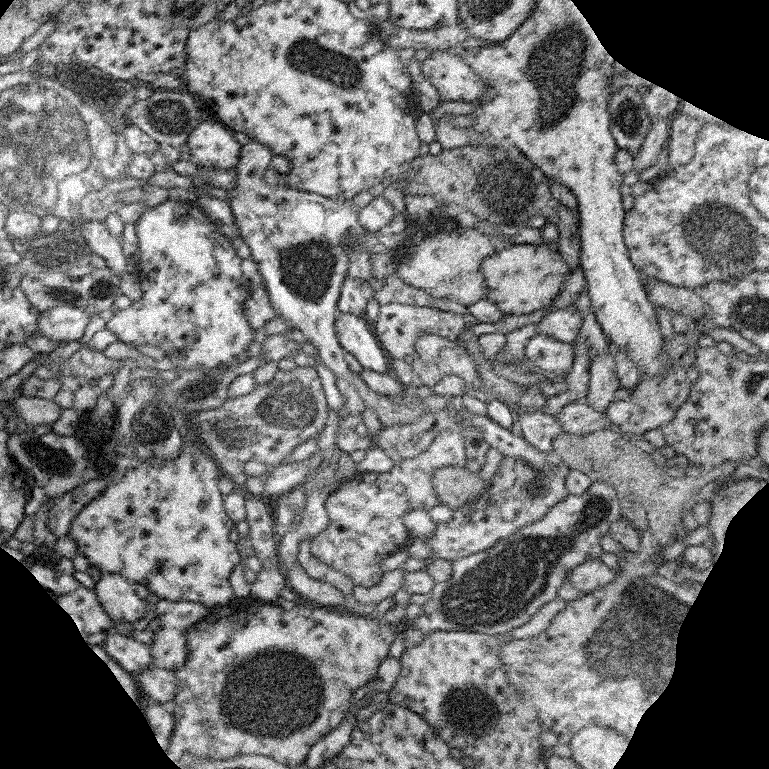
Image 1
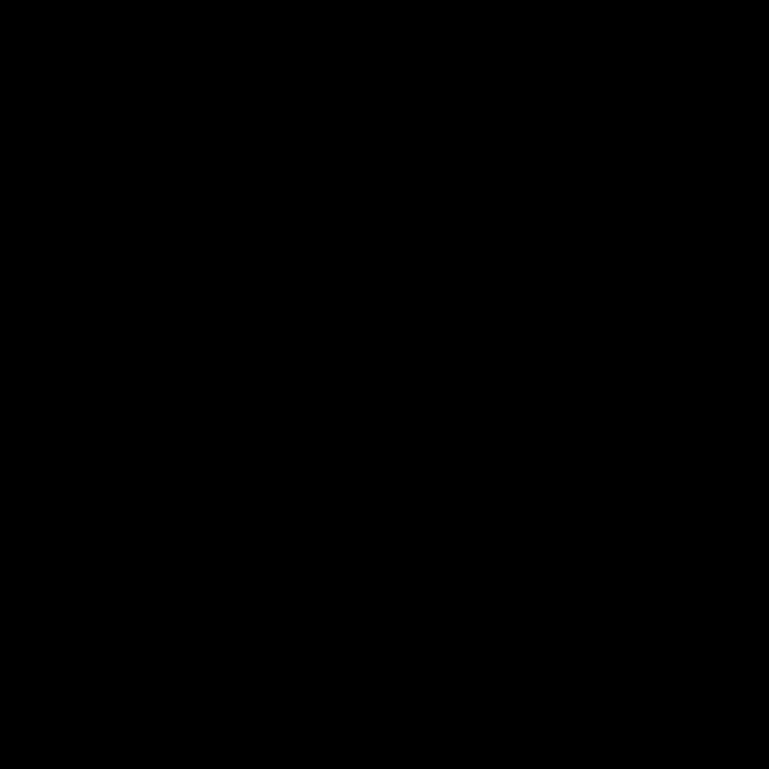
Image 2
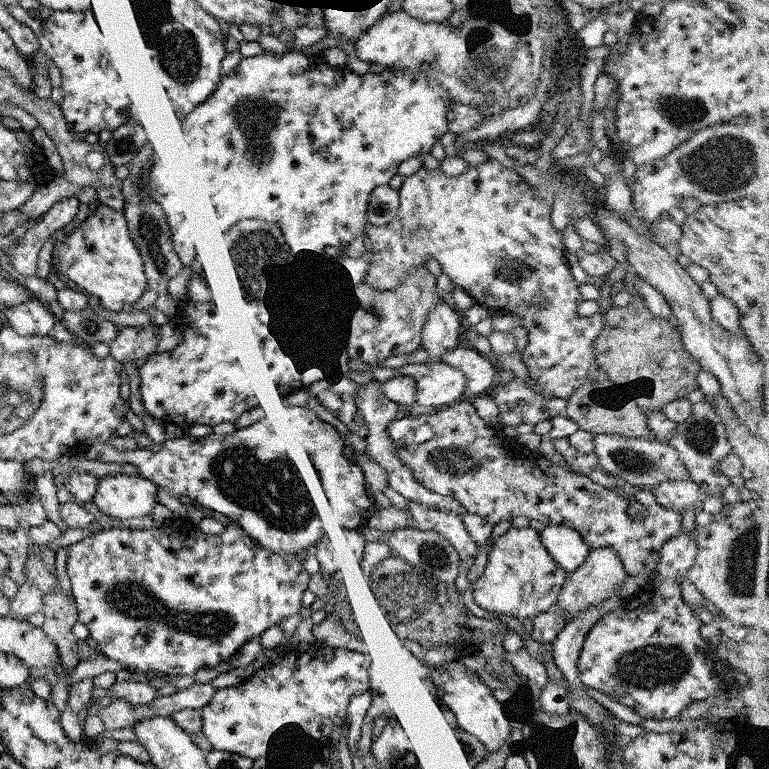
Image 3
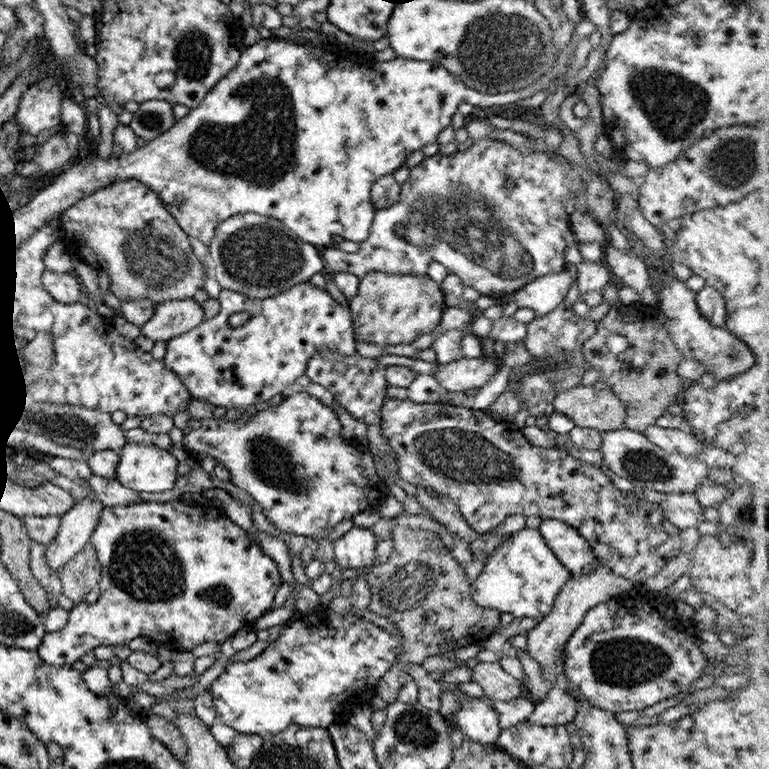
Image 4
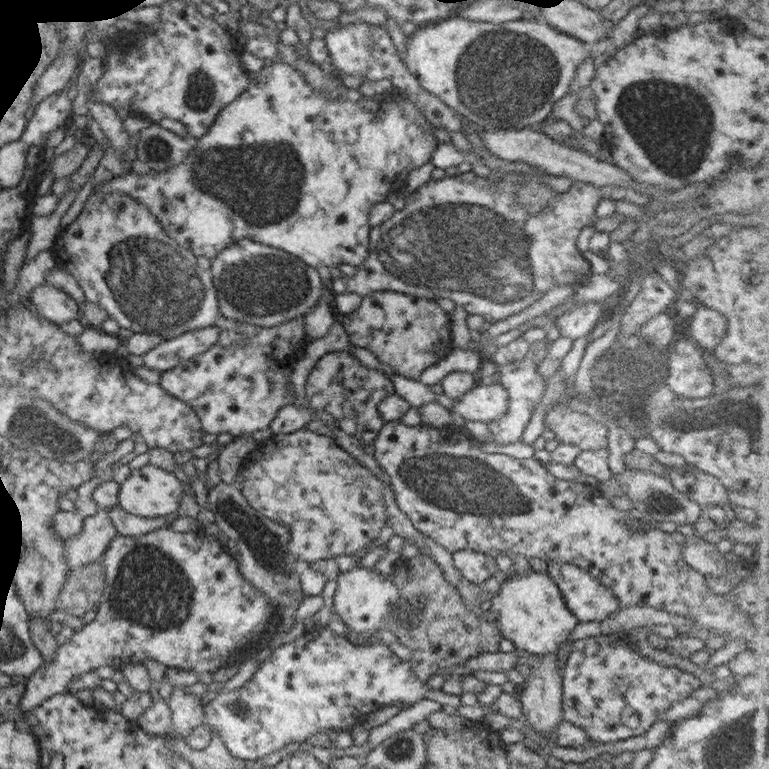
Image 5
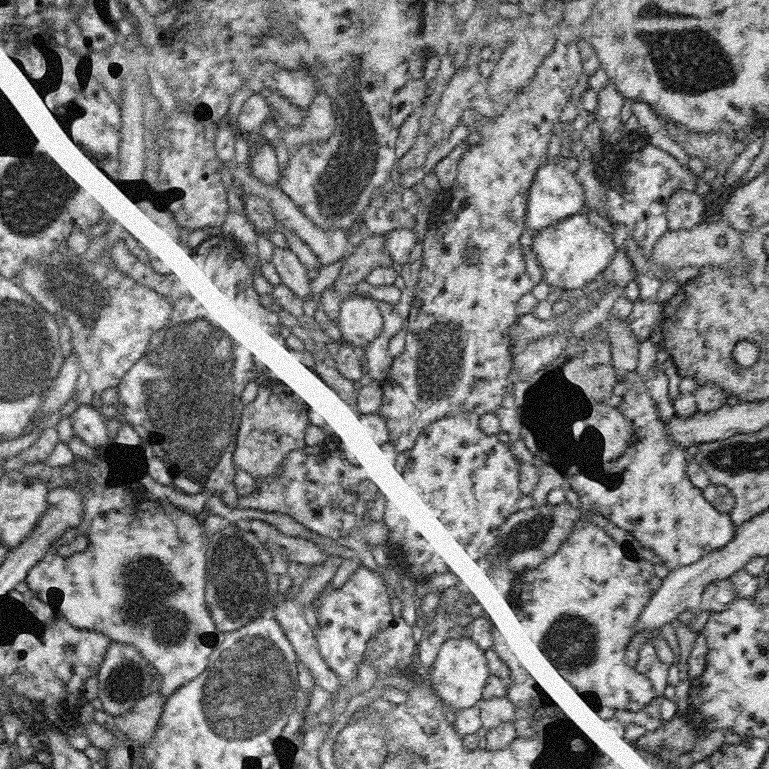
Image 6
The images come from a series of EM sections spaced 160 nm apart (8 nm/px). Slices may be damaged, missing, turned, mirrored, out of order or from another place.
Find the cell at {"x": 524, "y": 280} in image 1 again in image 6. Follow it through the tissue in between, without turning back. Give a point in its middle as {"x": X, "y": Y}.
{"x": 574, "y": 253}

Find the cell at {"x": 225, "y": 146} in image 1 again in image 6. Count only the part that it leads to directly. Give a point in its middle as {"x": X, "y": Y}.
{"x": 459, "y": 674}

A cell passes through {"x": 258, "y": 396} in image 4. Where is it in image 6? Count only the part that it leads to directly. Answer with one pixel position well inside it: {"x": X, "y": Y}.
{"x": 348, "y": 616}

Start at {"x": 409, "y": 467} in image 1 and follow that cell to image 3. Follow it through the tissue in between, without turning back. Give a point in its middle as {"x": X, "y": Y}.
{"x": 486, "y": 229}

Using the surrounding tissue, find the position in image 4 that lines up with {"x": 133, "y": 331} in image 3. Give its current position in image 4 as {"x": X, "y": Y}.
{"x": 165, "y": 303}

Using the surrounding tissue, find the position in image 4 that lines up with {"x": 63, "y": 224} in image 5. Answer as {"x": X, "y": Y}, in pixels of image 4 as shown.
{"x": 57, "y": 201}

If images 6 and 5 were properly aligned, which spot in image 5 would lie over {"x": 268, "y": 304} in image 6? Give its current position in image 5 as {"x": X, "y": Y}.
{"x": 518, "y": 319}

